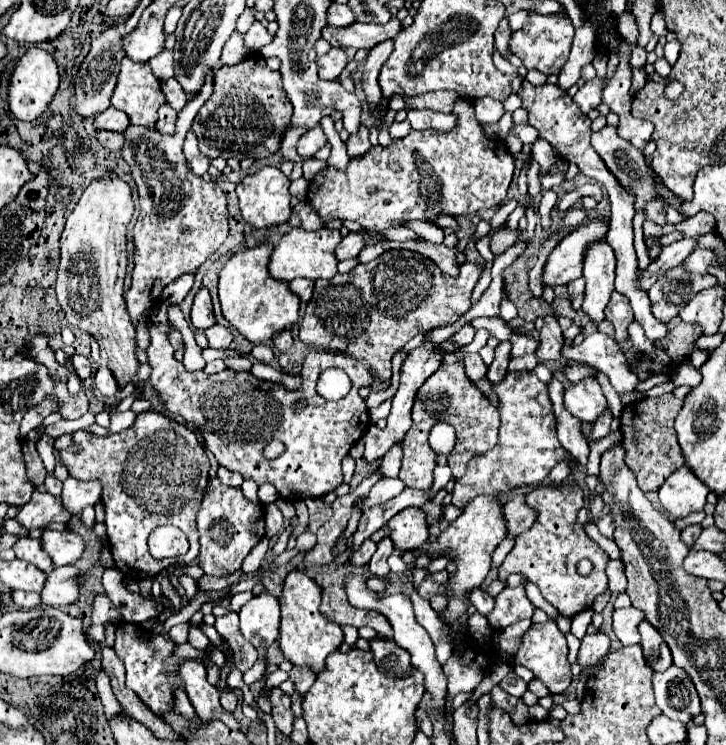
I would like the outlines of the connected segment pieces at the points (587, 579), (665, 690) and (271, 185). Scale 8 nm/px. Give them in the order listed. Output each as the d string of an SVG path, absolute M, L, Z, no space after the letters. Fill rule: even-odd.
M567 482L567 486L559 488L539 486L527 496L527 504L537 512L537 518L527 532L515 538L513 550L499 568L499 580L505 582L509 574L525 574L563 616L575 616L591 608L593 600L607 590L605 564L609 556L585 534L585 528L577 524L577 512L583 508L583 490L575 482ZM583 558L595 564L589 576L577 572L577 562Z
M671 666L665 672L655 672L653 690L655 690L657 706L671 720L689 724L693 716L701 714L697 690L681 668Z
M265 166L265 168L245 176L245 180L237 186L237 198L239 198L239 208L243 214L243 220L255 228L269 228L269 226L277 226L277 224L285 224L291 216L287 184L291 184L291 180L279 168L271 168L271 166Z

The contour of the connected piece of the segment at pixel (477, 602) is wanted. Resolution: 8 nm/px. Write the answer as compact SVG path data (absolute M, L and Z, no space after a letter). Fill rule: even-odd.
M477 588L477 592L473 592L471 604L477 608L477 612L481 616L489 616L491 610L493 610L493 598L485 590L481 590L481 588Z

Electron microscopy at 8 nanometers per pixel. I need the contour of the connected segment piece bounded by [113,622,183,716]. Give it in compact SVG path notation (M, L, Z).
M119 624L117 626L117 638L115 638L115 646L113 650L117 652L117 656L123 660L125 668L127 668L127 686L149 706L151 712L155 712L157 716L161 716L165 710L171 708L173 702L173 688L181 686L181 680L177 676L179 664L183 660L173 656L173 642L163 640L159 634L147 632L137 624Z

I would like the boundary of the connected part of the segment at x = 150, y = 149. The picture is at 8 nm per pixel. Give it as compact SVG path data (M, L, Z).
M209 72L201 92L193 96L193 100L189 100L179 112L175 134L161 134L159 130L145 126L129 126L125 130L121 154L129 164L133 180L139 188L141 204L141 214L133 228L135 270L131 288L125 294L127 312L133 324L137 324L143 312L159 302L161 290L169 282L179 278L183 272L197 272L207 256L211 256L225 242L229 232L223 190L217 186L217 182L205 182L203 178L195 176L183 156L185 134L189 132L199 108L213 94L213 74L215 72Z

